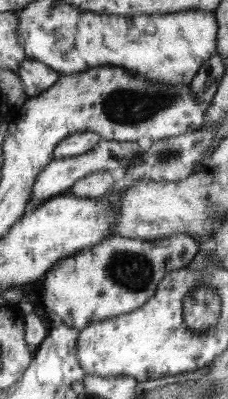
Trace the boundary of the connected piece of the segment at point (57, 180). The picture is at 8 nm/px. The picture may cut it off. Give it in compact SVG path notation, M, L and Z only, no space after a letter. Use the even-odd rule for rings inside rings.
M100 140L95 146L86 153L78 154L74 157L62 159L51 159L40 171L36 174L35 182L31 187L30 199L27 201L24 212L31 212L37 205L51 197L61 195L61 192L67 190L79 178L87 176L97 170L115 170L115 168L125 167L138 154L138 146L136 142L131 141L108 141Z

